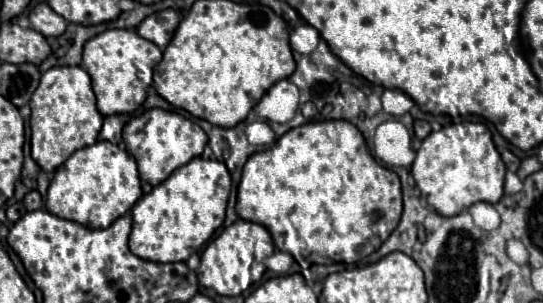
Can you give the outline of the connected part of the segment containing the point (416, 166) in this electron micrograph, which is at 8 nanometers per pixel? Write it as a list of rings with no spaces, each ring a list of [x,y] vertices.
[[[461,122],[447,125],[439,132],[431,132],[421,148],[417,150],[417,158],[411,164],[411,174],[421,190],[423,202],[433,206],[441,216],[455,216],[461,210],[467,210],[475,202],[491,202],[497,204],[503,196],[503,182],[505,182],[505,164],[491,140],[491,132],[481,122]]]

